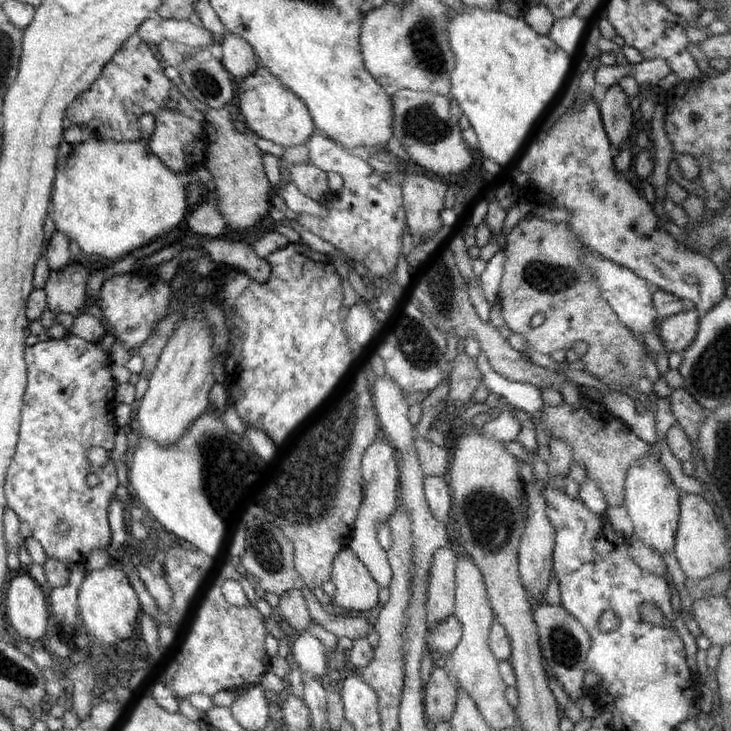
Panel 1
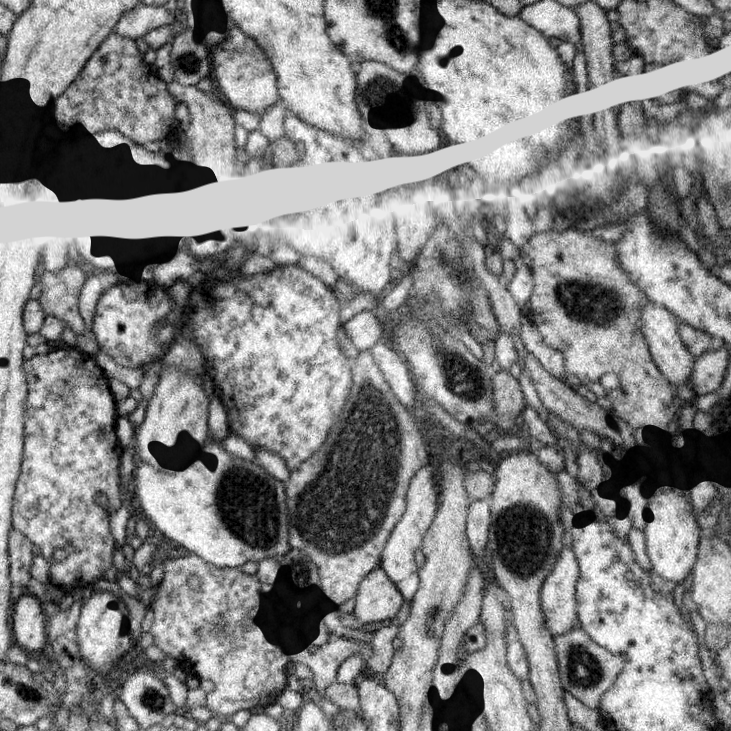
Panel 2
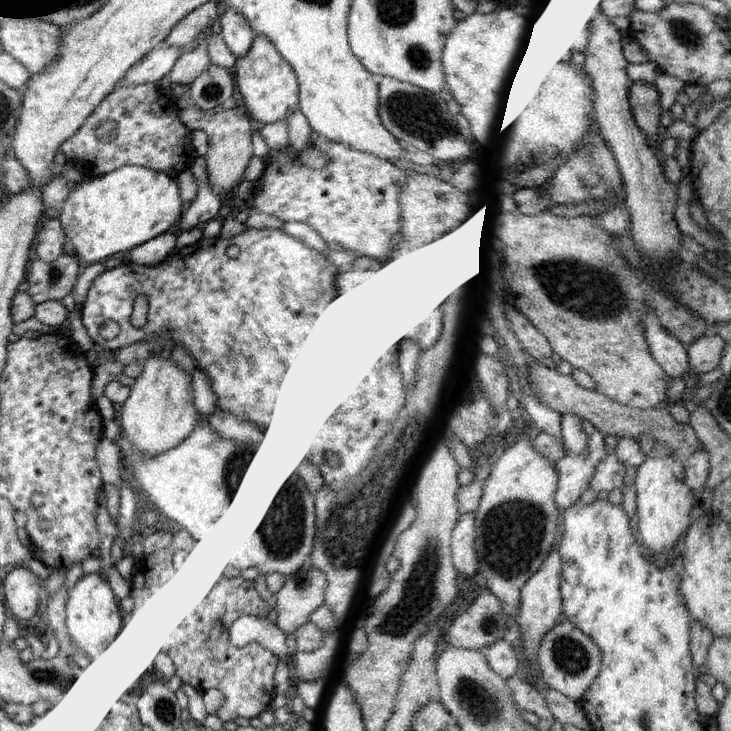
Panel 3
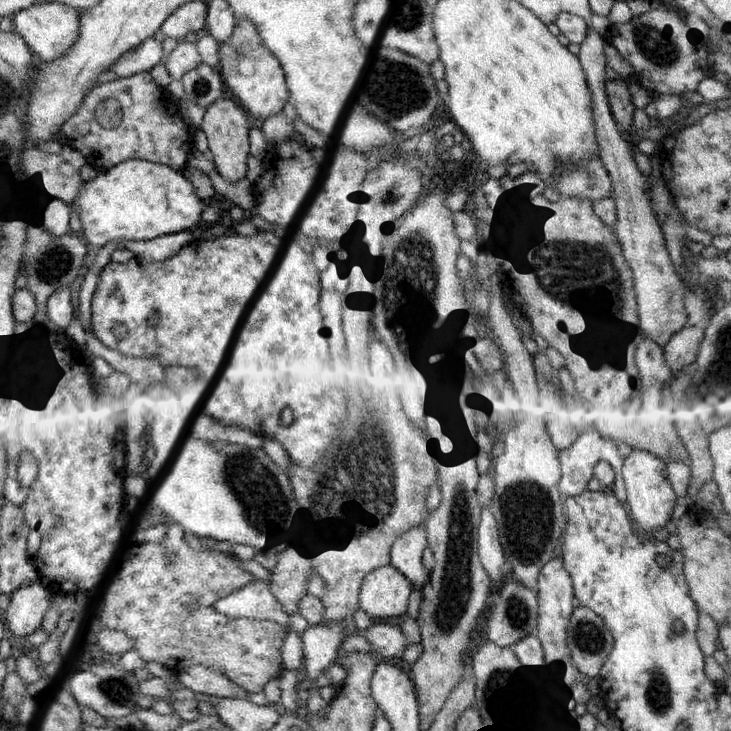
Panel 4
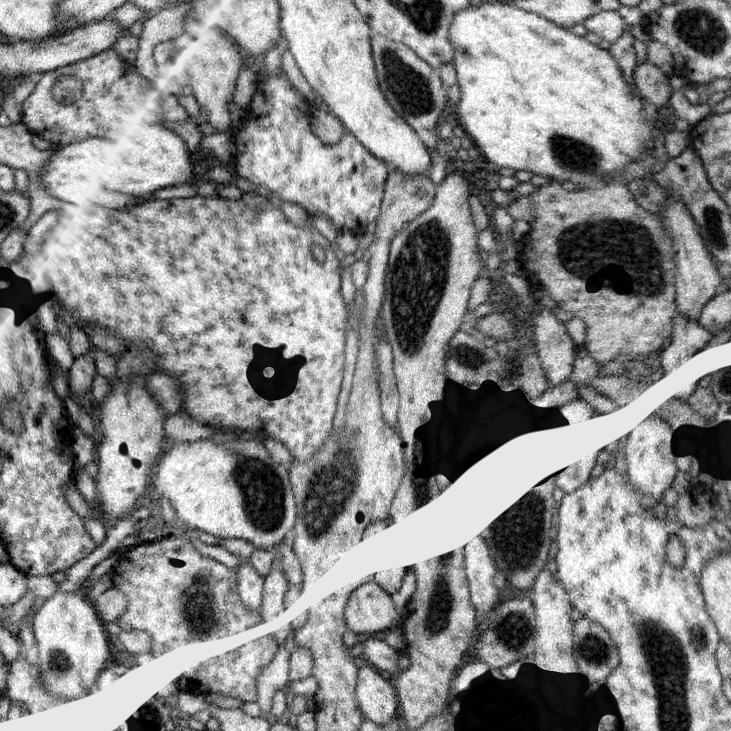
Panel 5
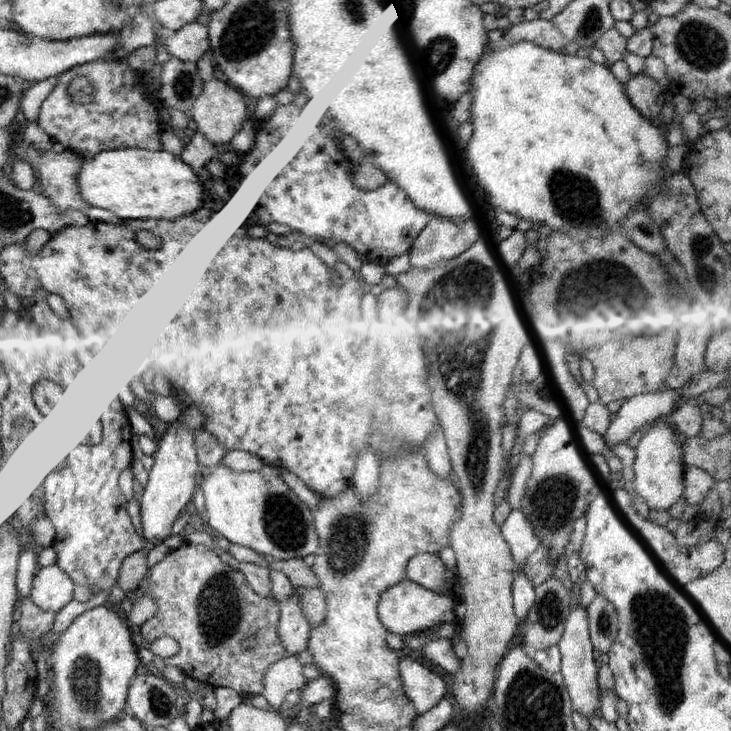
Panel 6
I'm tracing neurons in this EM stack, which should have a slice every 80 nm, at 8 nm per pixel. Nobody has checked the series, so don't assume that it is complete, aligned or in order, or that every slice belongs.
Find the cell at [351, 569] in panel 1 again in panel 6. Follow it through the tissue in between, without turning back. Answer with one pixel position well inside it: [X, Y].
[408, 608]

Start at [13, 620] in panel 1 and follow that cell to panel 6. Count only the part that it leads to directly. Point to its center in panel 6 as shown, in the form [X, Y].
[50, 588]

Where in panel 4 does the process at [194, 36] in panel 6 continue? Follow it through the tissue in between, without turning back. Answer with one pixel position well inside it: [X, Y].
[185, 58]

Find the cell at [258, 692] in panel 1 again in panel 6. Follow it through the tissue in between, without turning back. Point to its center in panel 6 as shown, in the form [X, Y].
[259, 730]

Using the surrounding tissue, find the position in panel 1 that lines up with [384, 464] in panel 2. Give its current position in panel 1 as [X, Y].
[339, 439]

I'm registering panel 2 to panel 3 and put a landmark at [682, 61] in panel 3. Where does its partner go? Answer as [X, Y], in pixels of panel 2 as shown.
[664, 56]

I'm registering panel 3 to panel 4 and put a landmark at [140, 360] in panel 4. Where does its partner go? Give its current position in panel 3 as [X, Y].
[129, 354]

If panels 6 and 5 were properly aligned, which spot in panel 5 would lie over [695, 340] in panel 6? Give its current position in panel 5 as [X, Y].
[695, 305]

